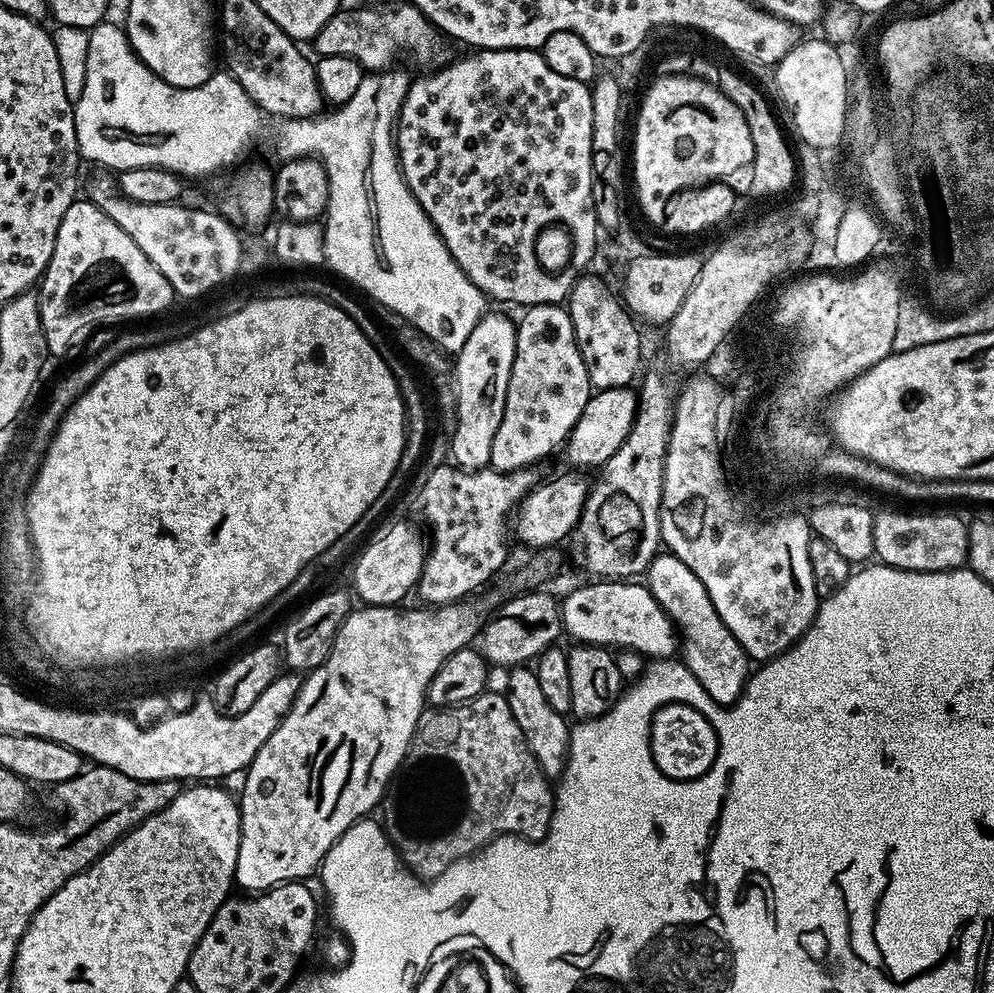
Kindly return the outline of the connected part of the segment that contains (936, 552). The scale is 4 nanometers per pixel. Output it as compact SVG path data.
M879 511L875 517L874 544L879 563L911 572L948 572L967 565L969 525L958 517L947 516L944 512L915 516L912 512Z

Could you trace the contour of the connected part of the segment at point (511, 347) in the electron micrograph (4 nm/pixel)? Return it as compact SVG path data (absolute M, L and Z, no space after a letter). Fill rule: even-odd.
M485 311L484 317L470 330L470 338L454 356L457 394L457 429L450 435L455 467L465 470L487 468L492 463L494 434L502 426L510 370L514 366L517 325L500 312Z

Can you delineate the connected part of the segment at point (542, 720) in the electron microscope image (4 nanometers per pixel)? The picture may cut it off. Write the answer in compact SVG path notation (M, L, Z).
M517 665L507 673L507 676L508 684L505 691L508 705L511 713L514 714L515 721L518 722L519 729L522 730L523 738L540 764L544 775L550 780L557 779L564 771L568 755L571 729L565 722L567 719L546 701L533 669L525 665Z

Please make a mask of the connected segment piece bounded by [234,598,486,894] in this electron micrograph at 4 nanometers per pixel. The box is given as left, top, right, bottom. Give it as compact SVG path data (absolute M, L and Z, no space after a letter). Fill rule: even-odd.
M480 598L408 609L373 604L349 612L330 654L303 677L298 698L284 721L266 738L266 746L258 750L252 765L243 773L244 793L238 796L240 845L234 881L237 889L259 894L278 884L307 881L307 876L323 864L330 846L383 801L392 777L405 763L434 674L438 674L450 654L469 647L481 635L486 615L483 602L476 599Z

